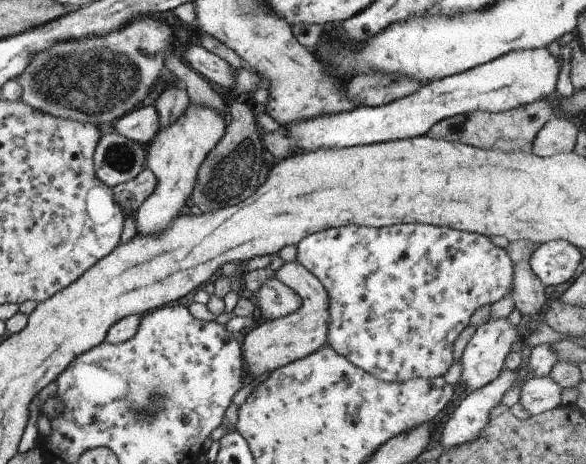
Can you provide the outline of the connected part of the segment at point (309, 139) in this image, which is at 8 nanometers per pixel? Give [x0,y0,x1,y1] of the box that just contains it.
[284,47,561,152]

